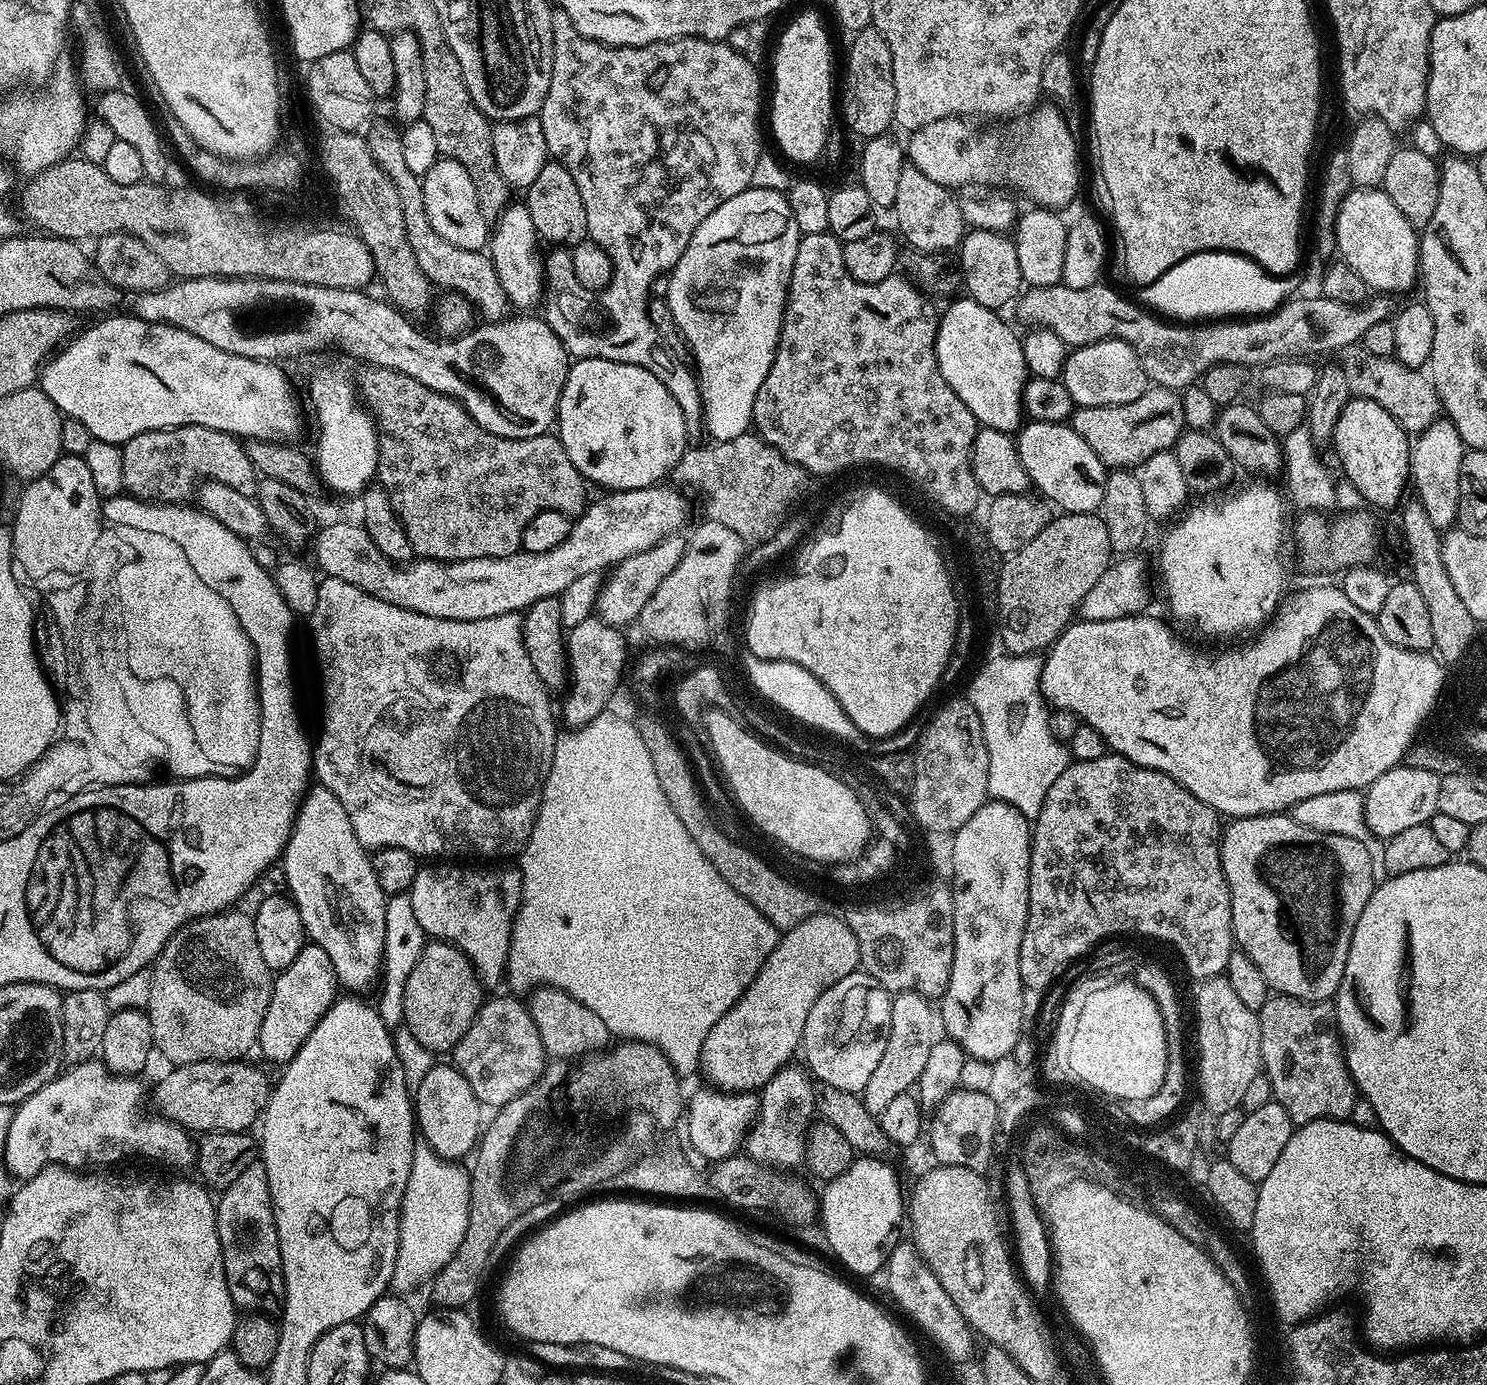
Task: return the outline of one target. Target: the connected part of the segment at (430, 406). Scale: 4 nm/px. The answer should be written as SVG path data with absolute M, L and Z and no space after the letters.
M368 366L358 379L362 403L376 422L378 438L379 487L390 498L394 514L406 530L408 544L417 557L426 560L469 560L470 558L506 558L521 551L522 534L530 522L543 512L561 512L575 518L590 503L589 485L570 462L559 435L511 440L490 434L470 418L454 398L422 386L393 368Z

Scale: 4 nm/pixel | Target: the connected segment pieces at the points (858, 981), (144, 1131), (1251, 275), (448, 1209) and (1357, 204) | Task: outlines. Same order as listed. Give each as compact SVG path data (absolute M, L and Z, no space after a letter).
M863 970L851 972L846 978L834 982L814 1002L810 1014L806 1018L806 1030L802 1041L802 1056L808 1059L806 1068L820 1084L836 1086L841 1090L863 1093L866 1082L870 1082L870 1074L878 1067L879 1060L886 1050L886 1038L890 1038L890 1010L892 996L877 980Z
M100 1058L65 1067L53 1080L46 1082L42 1090L30 1094L30 1098L15 1105L10 1130L6 1134L6 1150L2 1153L2 1163L8 1167L13 1177L21 1181L38 1175L50 1164L61 1164L63 1168L73 1170L96 1170L101 1166L116 1166L112 1164L126 1159L127 1156L161 1160L172 1168L191 1169L196 1162L193 1137L181 1124L150 1110L146 1103L146 1088L144 1092L138 1081L140 1080L135 1075L117 1076L112 1073Z
M1235 252L1194 254L1178 266L1170 266L1162 278L1139 289L1143 307L1176 322L1208 322L1213 318L1251 318L1279 308L1293 295L1296 284L1291 275L1270 276L1253 260Z
M423 1142L417 1143L410 1166L410 1178L400 1207L400 1241L391 1287L408 1294L411 1288L431 1281L454 1258L468 1225L470 1172L463 1163L444 1160Z
M1353 187L1352 191L1346 194L1342 206L1336 215L1336 252L1339 259L1349 264L1366 282L1366 286L1376 294L1393 294L1392 292L1404 292L1412 283L1417 283L1418 269L1420 267L1420 246L1418 243L1417 229L1402 213L1398 206L1390 202L1390 198L1383 190L1377 188Z

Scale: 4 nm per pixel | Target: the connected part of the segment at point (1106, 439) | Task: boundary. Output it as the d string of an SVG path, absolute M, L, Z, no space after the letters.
M1149 386L1142 398L1126 402L1122 406L1086 406L1076 408L1072 413L1070 427L1094 454L1098 454L1104 467L1131 469L1139 466L1152 454L1167 452L1176 443L1186 425L1182 414L1180 392L1170 388Z

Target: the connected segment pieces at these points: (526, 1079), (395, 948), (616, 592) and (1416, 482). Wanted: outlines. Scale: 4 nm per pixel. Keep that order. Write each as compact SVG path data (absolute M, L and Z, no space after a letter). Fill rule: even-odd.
M515 995L485 999L474 1022L462 1034L450 1053L451 1063L470 1082L470 1090L479 1098L481 1105L489 1109L500 1108L532 1085L544 1073L546 1053L538 1026L534 1026L525 1001ZM521 1000L521 1001L520 1001Z
M400 893L387 899L386 937L383 938L383 962L381 964L380 987L382 990L376 1001L376 1009L383 1024L390 1030L403 1023L406 981L421 957L428 938L415 917L413 900L409 893Z
M673 534L664 536L657 544L638 554L630 554L628 558L615 565L607 573L606 579L601 583L600 595L596 597L595 615L613 626L625 626L631 622L639 621L642 606L650 602L654 590L662 584L662 578L678 566L682 554L688 549L688 541L683 535Z
M1447 418L1437 420L1419 433L1411 441L1408 453L1408 474L1411 487L1416 487L1415 499L1422 502L1430 523L1441 530L1448 530L1456 524L1458 514L1458 470L1462 470L1462 458L1466 446L1462 442L1462 434Z

